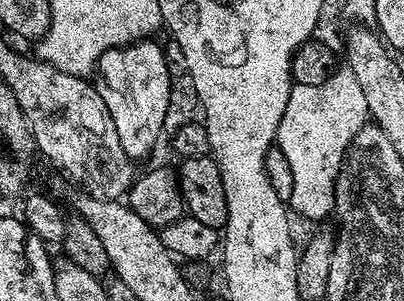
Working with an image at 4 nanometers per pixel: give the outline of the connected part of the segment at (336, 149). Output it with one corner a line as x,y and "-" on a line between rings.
348,67
336,68
327,82
316,84
315,87
306,84
294,85
288,96
287,108
283,113
277,128
276,146
287,157
287,162
293,171
293,193
289,202
292,212
315,221
323,219
334,212
334,184
349,150
351,139
358,134
368,122
369,109
366,98
359,86
357,77

